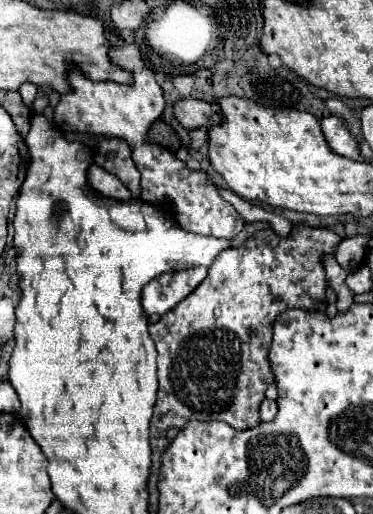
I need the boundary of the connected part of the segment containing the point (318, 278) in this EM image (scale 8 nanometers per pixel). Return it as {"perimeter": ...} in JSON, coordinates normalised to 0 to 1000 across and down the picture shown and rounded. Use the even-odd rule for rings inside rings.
{"perimeter":[[[788,442],[772,465],[745,461],[735,449],[697,449],[665,473],[601,488],[558,523],[558,539],[493,582],[472,601],[402,632],[402,656],[424,683],[424,780],[408,807],[408,827],[434,839],[461,831],[488,835],[509,815],[531,819],[601,819],[627,835],[670,835],[697,823],[692,792],[708,761],[735,745],[718,706],[718,679],[729,667],[729,628],[740,613],[767,601],[810,597],[820,605],[869,605],[874,558],[869,519],[858,496],[885,492],[912,461],[885,446]]]}

